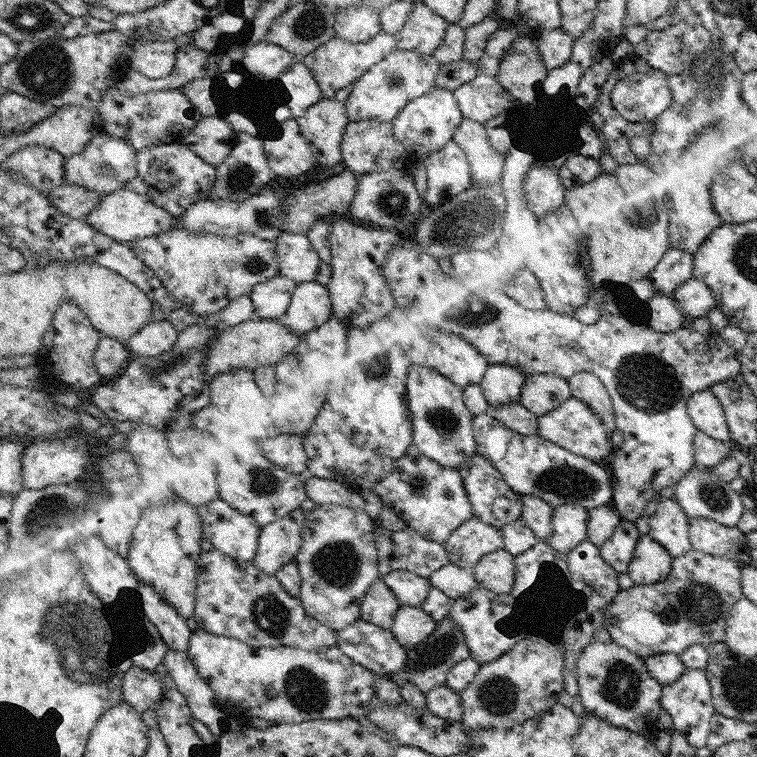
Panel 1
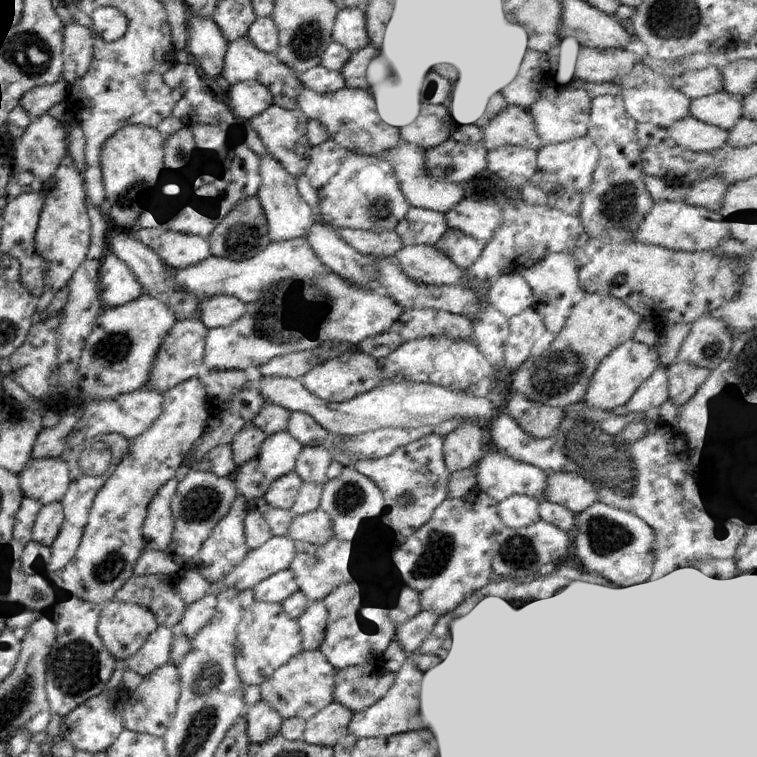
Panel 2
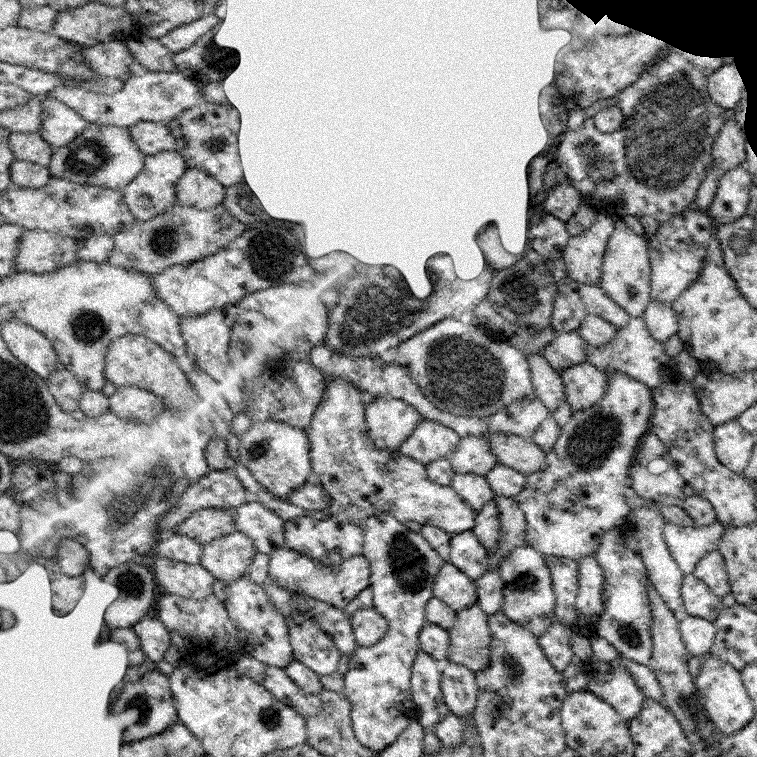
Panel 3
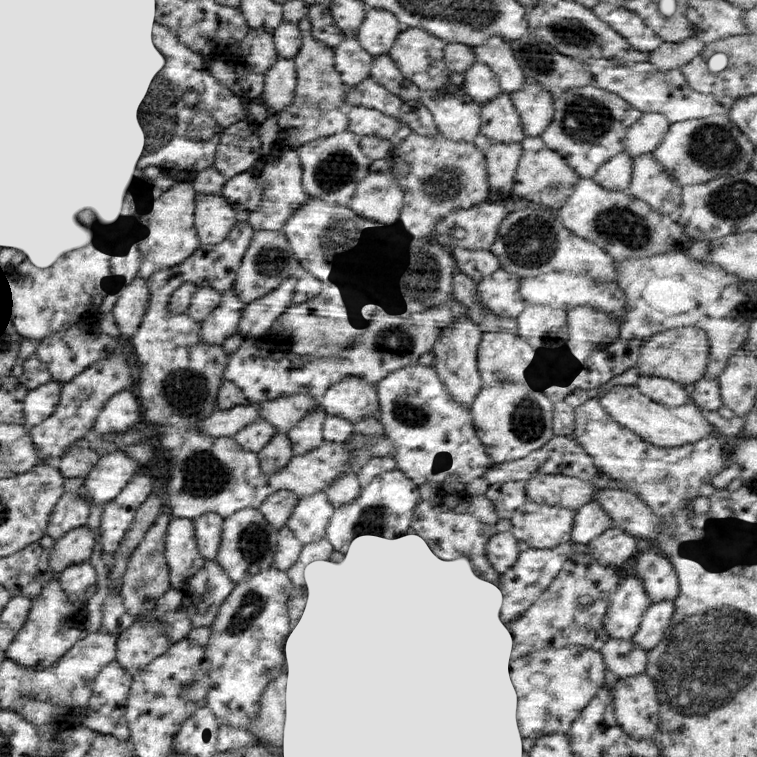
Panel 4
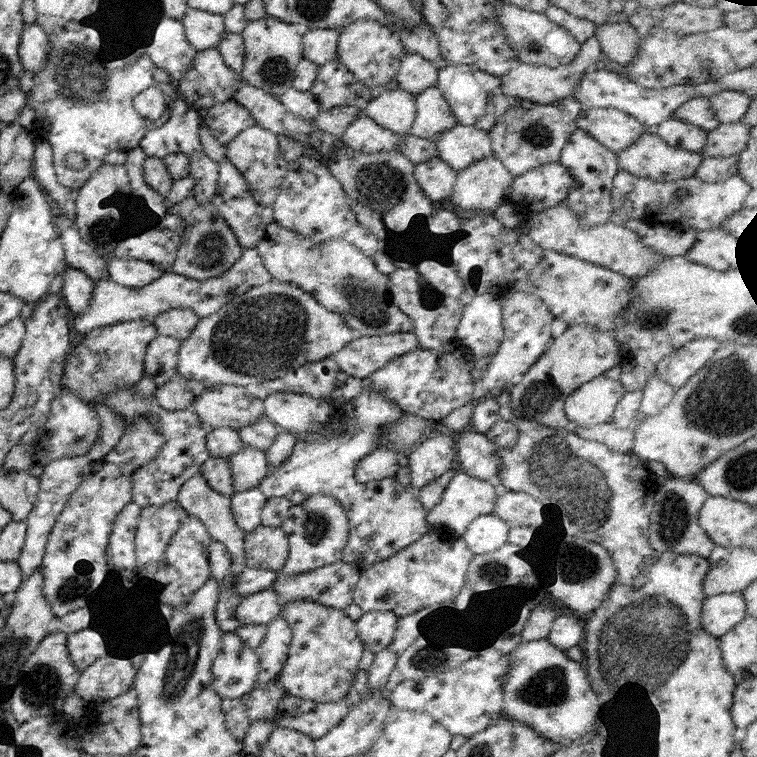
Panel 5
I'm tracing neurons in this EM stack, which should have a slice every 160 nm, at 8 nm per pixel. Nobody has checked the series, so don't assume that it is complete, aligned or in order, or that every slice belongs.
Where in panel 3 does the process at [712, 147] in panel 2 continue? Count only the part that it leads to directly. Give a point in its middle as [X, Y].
[101, 156]

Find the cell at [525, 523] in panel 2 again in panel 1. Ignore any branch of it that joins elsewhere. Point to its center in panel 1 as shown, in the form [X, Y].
[247, 483]

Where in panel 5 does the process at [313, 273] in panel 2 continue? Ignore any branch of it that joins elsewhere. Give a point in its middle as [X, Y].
[111, 304]

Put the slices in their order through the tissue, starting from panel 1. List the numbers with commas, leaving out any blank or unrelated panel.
1, 4, 3, 5, 2

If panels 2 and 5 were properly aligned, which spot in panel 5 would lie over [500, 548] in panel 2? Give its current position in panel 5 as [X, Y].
[463, 576]

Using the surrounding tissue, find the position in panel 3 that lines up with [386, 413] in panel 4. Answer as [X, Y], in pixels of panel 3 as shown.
[397, 444]

